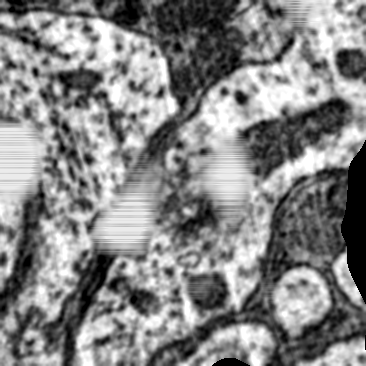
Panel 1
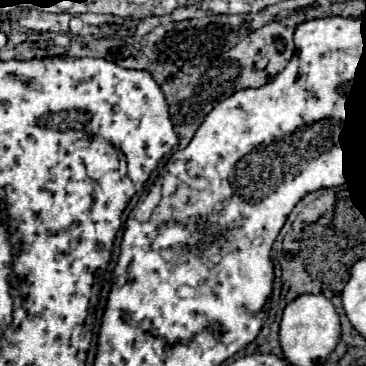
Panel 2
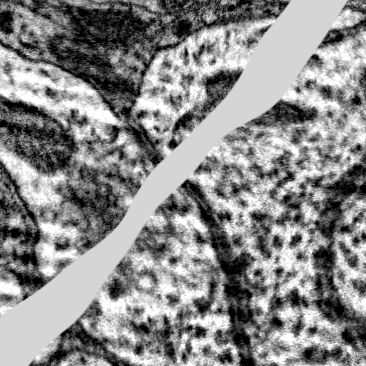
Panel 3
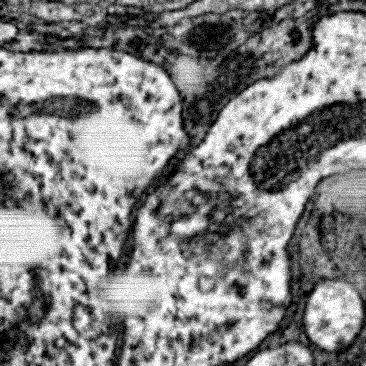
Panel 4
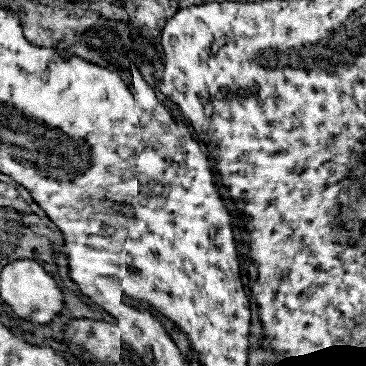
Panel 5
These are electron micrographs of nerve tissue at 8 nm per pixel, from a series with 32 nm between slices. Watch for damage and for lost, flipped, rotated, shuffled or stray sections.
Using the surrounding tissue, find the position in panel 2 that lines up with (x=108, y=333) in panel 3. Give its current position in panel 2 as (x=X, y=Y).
(x=231, y=334)

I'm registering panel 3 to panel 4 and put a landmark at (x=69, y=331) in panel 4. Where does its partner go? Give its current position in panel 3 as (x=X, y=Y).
(x=306, y=326)

